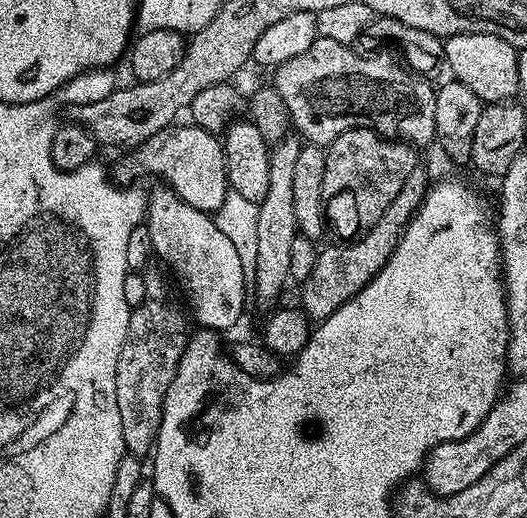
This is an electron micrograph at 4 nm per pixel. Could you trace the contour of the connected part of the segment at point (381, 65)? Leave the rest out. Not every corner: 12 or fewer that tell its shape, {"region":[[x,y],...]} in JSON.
{"region":[[321,37],[273,72],[306,143],[435,142],[435,84]]}

